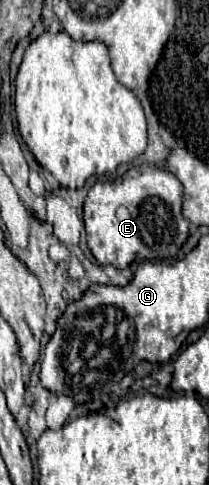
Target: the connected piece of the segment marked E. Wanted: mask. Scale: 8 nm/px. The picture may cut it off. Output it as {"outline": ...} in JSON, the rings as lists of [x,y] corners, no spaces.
{"outline":[[[158,166],[132,168],[130,172],[124,174],[122,180],[94,184],[84,202],[84,224],[90,252],[102,266],[112,264],[116,268],[128,268],[137,257],[140,260],[156,260],[156,262],[174,258],[186,244],[190,234],[190,222],[182,214],[182,198],[184,186],[180,186],[178,178],[172,172]]]}

